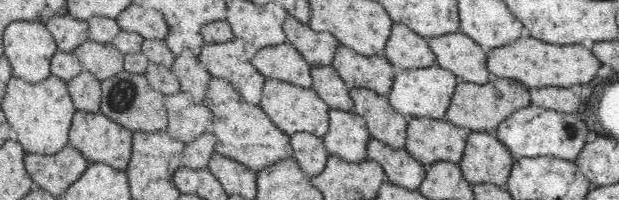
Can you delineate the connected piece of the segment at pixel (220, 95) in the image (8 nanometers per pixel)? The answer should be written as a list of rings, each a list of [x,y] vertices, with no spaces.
[[[213,81],[207,87],[203,103],[213,112],[211,132],[216,135],[214,150],[218,154],[234,159],[255,173],[293,156],[289,135],[272,123],[262,107],[244,100],[229,81]]]

